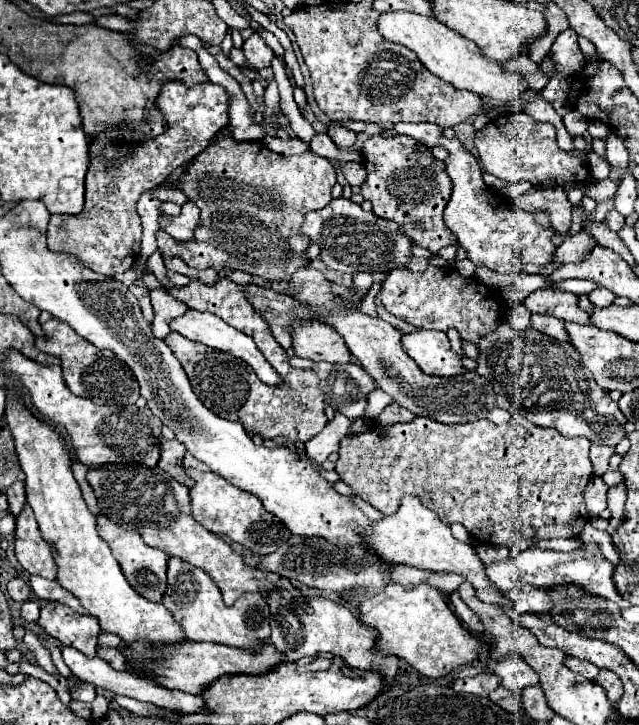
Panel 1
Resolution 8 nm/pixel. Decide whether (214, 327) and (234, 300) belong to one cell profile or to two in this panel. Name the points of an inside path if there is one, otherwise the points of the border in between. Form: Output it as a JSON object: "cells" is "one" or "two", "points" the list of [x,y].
{"cells":"two","points":[[189,308],[203,312],[213,312],[214,315],[223,319],[228,325],[235,327],[246,335],[250,335],[263,354]]}

